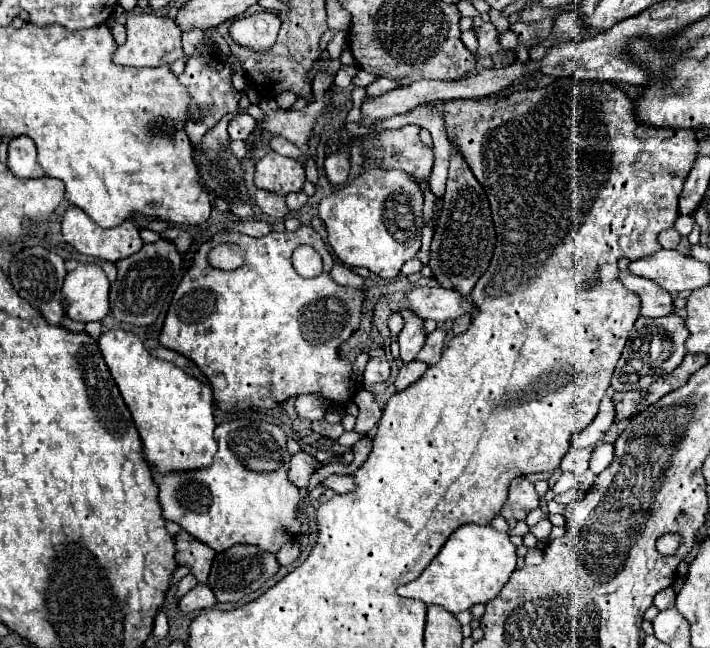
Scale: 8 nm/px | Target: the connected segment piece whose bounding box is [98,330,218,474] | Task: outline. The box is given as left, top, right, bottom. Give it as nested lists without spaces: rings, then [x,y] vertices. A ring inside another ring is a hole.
[[[110,330],[100,336],[98,348],[106,360],[106,366],[132,414],[132,420],[136,424],[136,430],[142,440],[144,448],[144,460],[148,460],[150,468],[156,468],[160,474],[182,472],[182,470],[200,470],[212,464],[212,458],[216,454],[216,440],[214,440],[214,400],[212,400],[212,388],[192,376],[188,376],[178,366],[172,366],[170,362],[154,358],[144,344],[126,330]]]

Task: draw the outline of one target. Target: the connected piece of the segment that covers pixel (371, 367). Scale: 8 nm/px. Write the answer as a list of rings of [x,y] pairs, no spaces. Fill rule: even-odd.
[[[372,358],[366,364],[364,370],[364,386],[370,388],[376,382],[384,382],[390,376],[390,368],[388,368],[388,360],[386,358]]]

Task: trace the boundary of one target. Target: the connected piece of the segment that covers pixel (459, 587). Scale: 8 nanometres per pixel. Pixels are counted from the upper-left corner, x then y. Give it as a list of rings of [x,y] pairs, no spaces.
[[[464,524],[446,540],[442,550],[416,580],[398,588],[398,594],[422,600],[424,604],[438,604],[448,612],[458,614],[462,610],[470,610],[478,602],[486,604],[496,598],[514,570],[516,546],[510,542],[506,532],[498,532],[492,526]]]

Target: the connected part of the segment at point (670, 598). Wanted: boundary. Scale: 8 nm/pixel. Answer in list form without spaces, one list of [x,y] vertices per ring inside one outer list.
[[[664,588],[662,592],[656,594],[654,604],[658,606],[658,610],[666,610],[668,606],[674,606],[674,598],[676,598],[676,592],[672,588]]]

